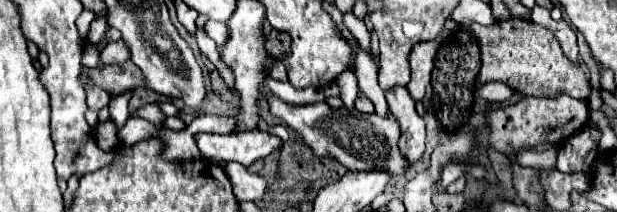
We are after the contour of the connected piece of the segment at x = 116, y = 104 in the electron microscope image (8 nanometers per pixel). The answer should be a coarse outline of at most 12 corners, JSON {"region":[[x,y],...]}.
{"region":[[131,91],[113,97],[109,121],[117,131],[127,121]]}

